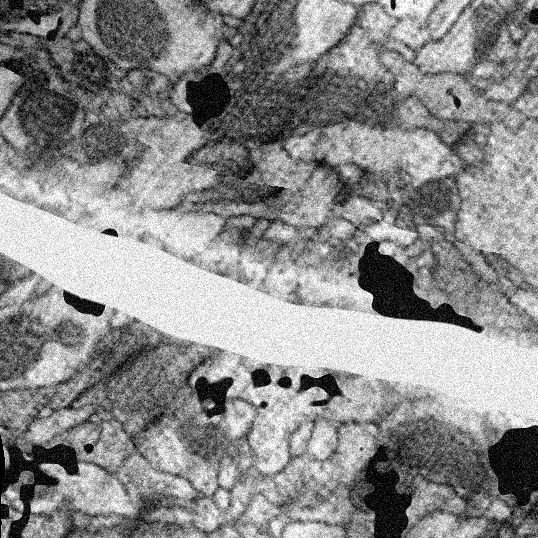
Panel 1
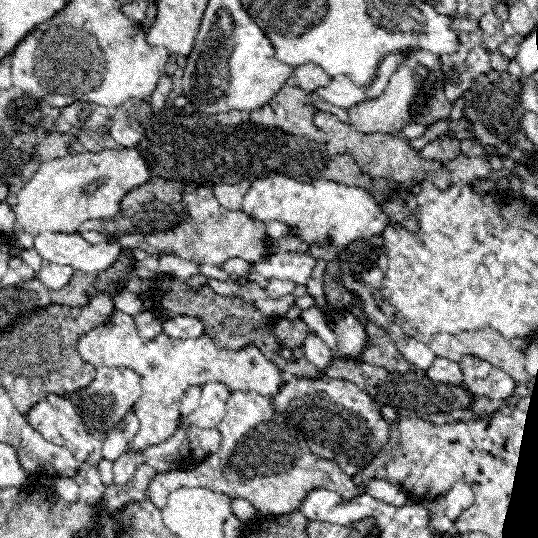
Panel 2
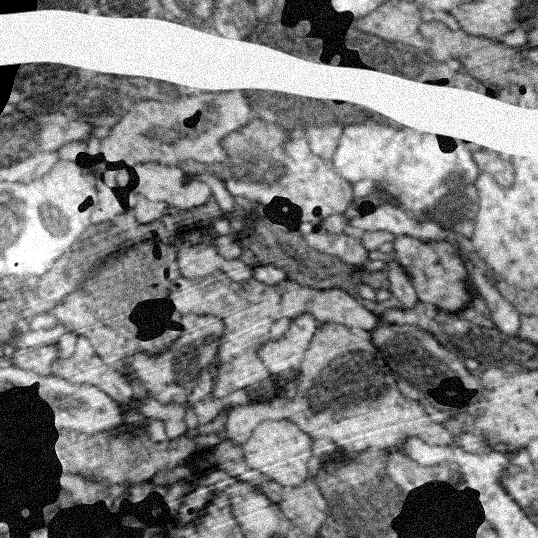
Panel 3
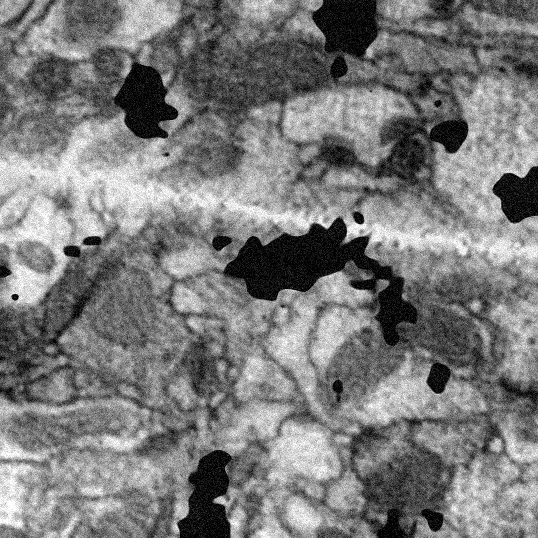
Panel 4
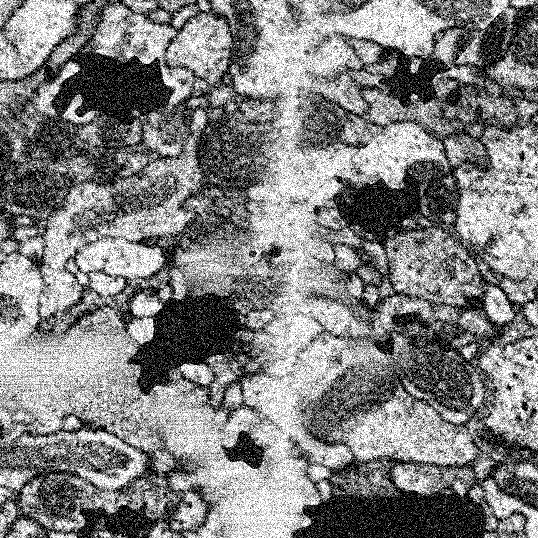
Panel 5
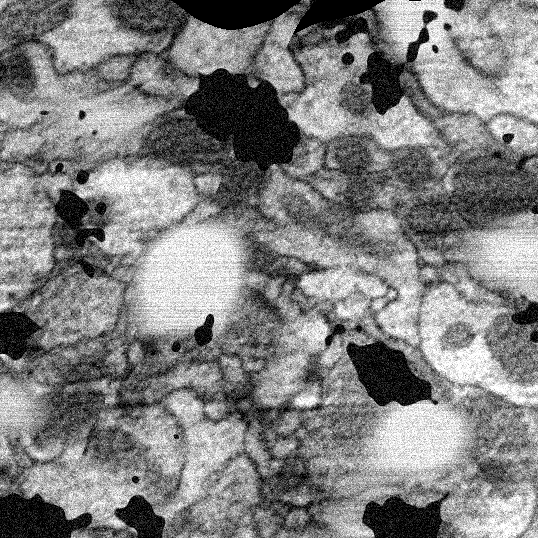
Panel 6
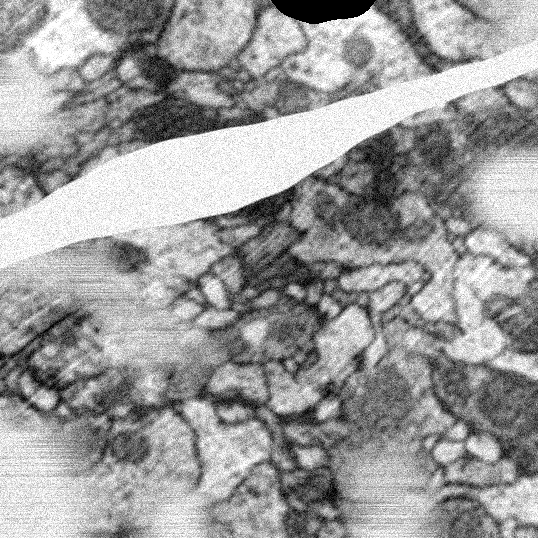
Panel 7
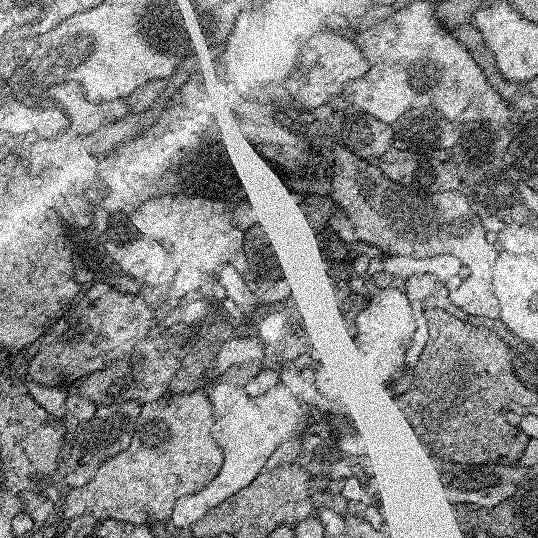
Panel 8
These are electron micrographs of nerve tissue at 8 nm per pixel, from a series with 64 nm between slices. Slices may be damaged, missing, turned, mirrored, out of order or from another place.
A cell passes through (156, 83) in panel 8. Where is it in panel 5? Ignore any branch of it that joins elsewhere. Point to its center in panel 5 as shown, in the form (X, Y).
(367, 52)

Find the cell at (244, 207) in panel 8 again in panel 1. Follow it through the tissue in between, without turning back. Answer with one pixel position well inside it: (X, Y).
(303, 149)

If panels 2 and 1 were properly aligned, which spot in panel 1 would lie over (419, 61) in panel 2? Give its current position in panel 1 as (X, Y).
(483, 2)

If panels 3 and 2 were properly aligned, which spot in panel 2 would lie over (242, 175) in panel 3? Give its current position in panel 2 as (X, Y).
(149, 229)

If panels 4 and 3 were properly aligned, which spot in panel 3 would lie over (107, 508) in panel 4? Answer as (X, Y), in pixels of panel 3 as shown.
(67, 483)

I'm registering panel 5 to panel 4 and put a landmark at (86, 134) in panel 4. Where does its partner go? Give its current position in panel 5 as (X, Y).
(87, 196)

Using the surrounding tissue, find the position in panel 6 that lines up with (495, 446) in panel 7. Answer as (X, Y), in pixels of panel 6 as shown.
(473, 464)

